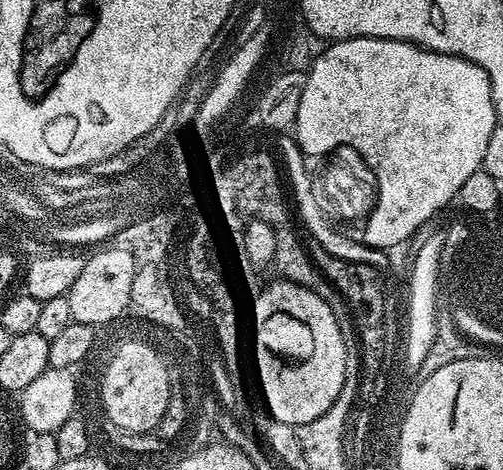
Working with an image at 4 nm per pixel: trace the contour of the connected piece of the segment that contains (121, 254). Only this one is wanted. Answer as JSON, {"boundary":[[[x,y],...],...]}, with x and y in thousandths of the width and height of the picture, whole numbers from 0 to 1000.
{"boundary":[[[217,528],[177,545],[161,583],[131,628],[139,679],[191,698],[229,683],[258,653],[270,572],[272,555],[249,528]]]}

